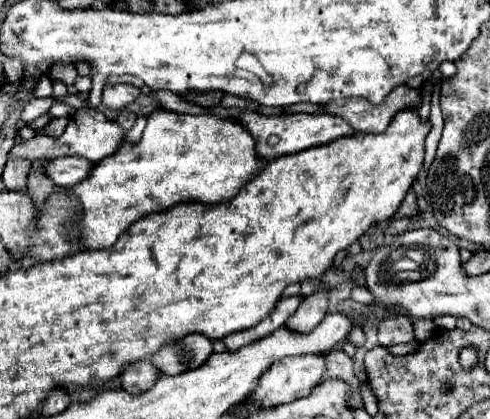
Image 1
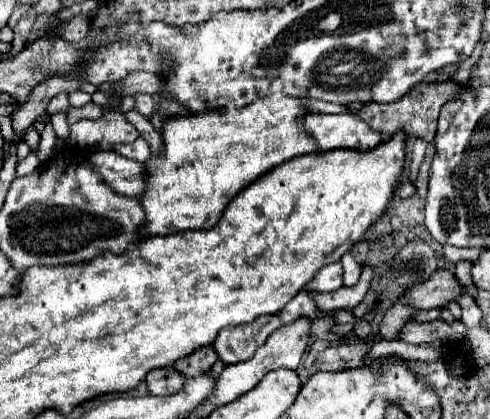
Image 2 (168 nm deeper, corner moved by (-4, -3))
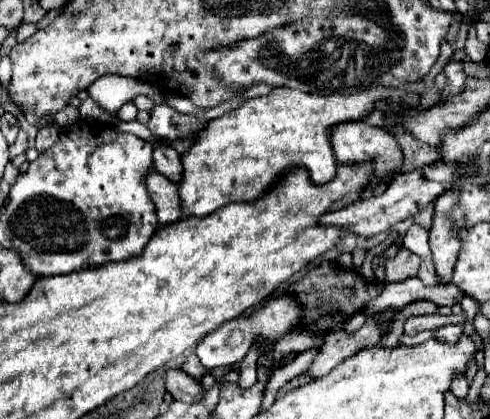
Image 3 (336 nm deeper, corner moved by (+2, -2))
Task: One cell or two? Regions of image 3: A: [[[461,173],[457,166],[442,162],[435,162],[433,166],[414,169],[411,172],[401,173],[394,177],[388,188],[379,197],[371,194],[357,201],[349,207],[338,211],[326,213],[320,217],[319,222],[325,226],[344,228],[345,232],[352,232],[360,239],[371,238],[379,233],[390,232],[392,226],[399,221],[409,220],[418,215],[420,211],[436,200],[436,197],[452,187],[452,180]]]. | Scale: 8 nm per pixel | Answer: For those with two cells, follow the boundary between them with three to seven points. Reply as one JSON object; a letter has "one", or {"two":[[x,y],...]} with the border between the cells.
{"A":"one"}

